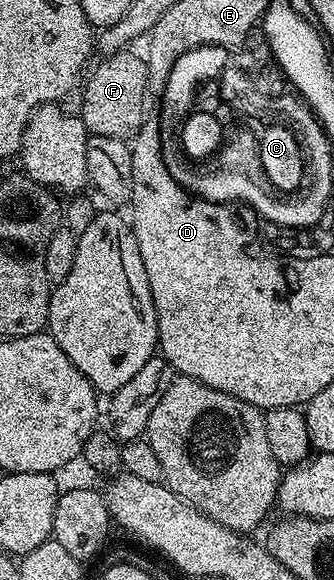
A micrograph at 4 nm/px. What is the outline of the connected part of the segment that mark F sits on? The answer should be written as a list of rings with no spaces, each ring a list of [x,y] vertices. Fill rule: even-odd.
[[[125,49],[117,55],[110,55],[99,60],[96,72],[87,76],[84,87],[84,100],[80,103],[78,114],[84,123],[84,128],[89,135],[98,137],[114,137],[127,140],[135,135],[143,121],[146,108],[144,98],[150,95],[148,90],[148,65],[143,58],[140,59],[132,52]]]

